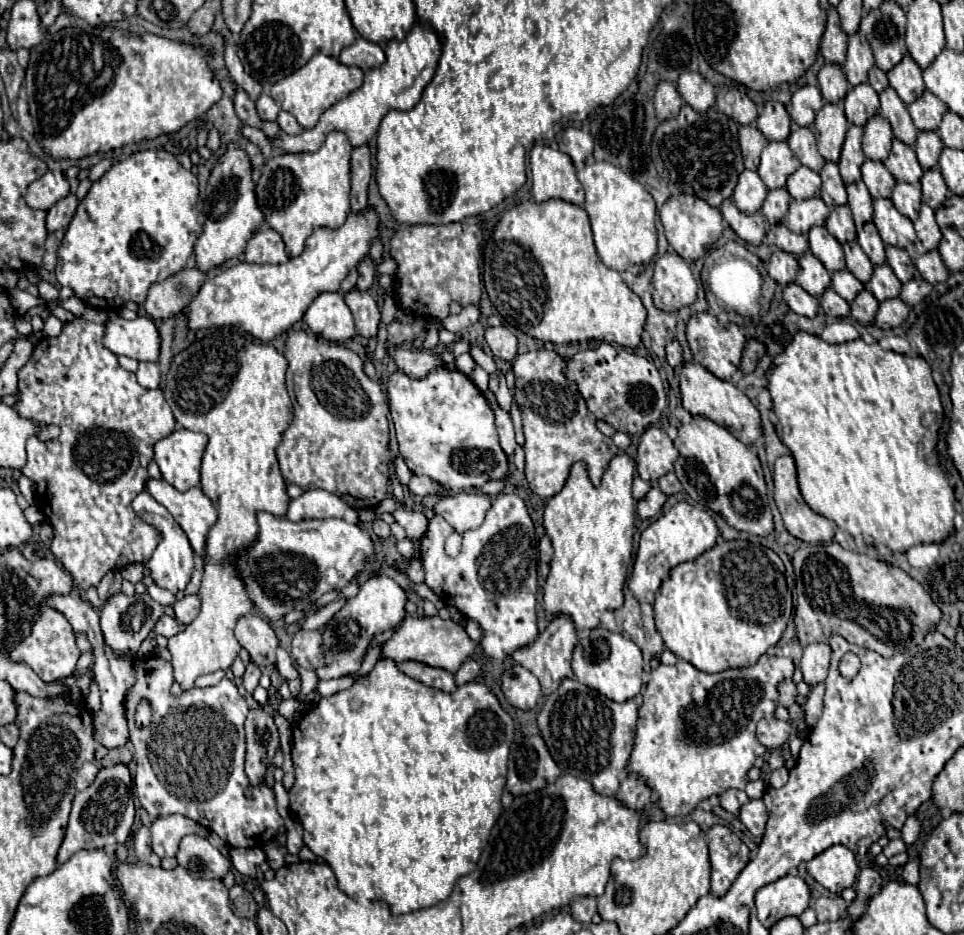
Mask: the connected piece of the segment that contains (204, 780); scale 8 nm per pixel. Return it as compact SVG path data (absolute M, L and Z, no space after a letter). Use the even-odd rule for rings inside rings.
M159 656L143 658L133 664L137 682L127 694L127 720L129 720L129 738L135 746L135 790L141 806L149 812L151 818L183 814L207 830L215 832L221 840L229 842L233 848L261 846L275 838L279 826L283 826L283 818L275 810L275 796L263 784L255 790L255 798L245 796L247 776L243 772L245 762L245 732L243 722L249 712L245 698L239 694L237 686L223 678L217 686L209 688L193 688L191 692L181 692L181 696L171 694L173 684L173 668ZM141 700L149 700L153 720L147 728L135 726L135 712Z

